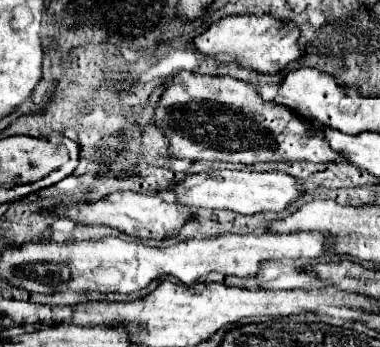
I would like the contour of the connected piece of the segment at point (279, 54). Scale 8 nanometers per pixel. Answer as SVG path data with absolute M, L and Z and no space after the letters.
M224 16L218 22L210 24L210 28L198 34L192 44L204 56L218 56L228 54L240 68L262 72L262 74L276 74L290 62L302 56L302 50L296 46L298 28L294 24L284 24L274 20L272 16Z

